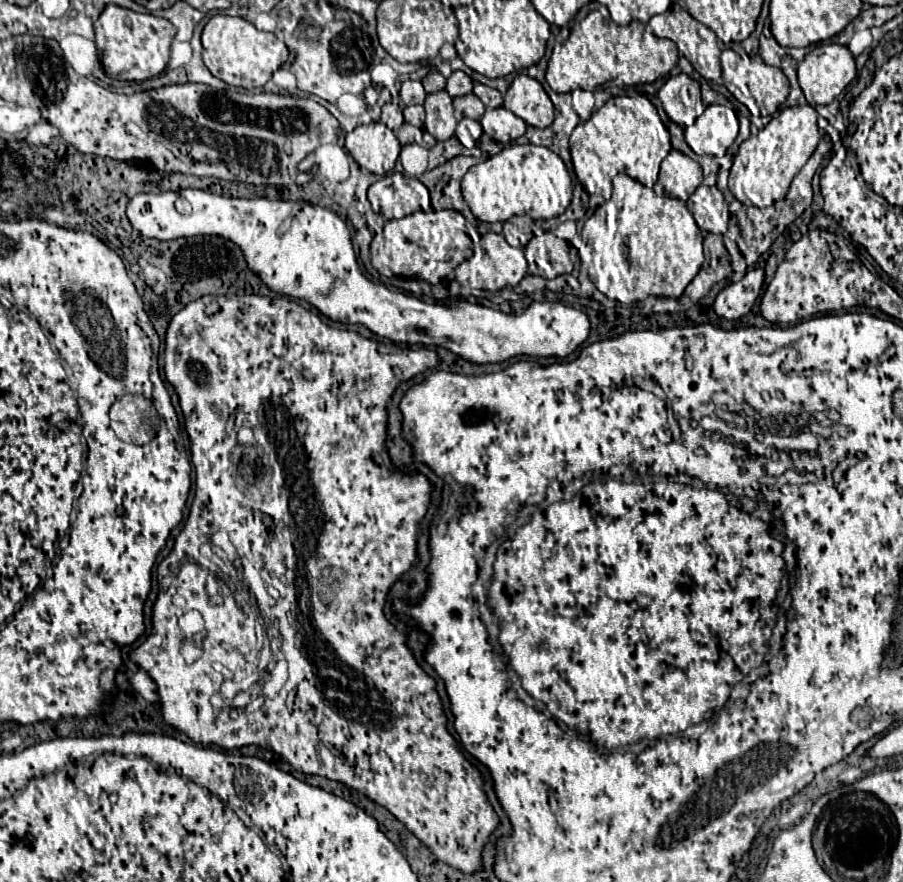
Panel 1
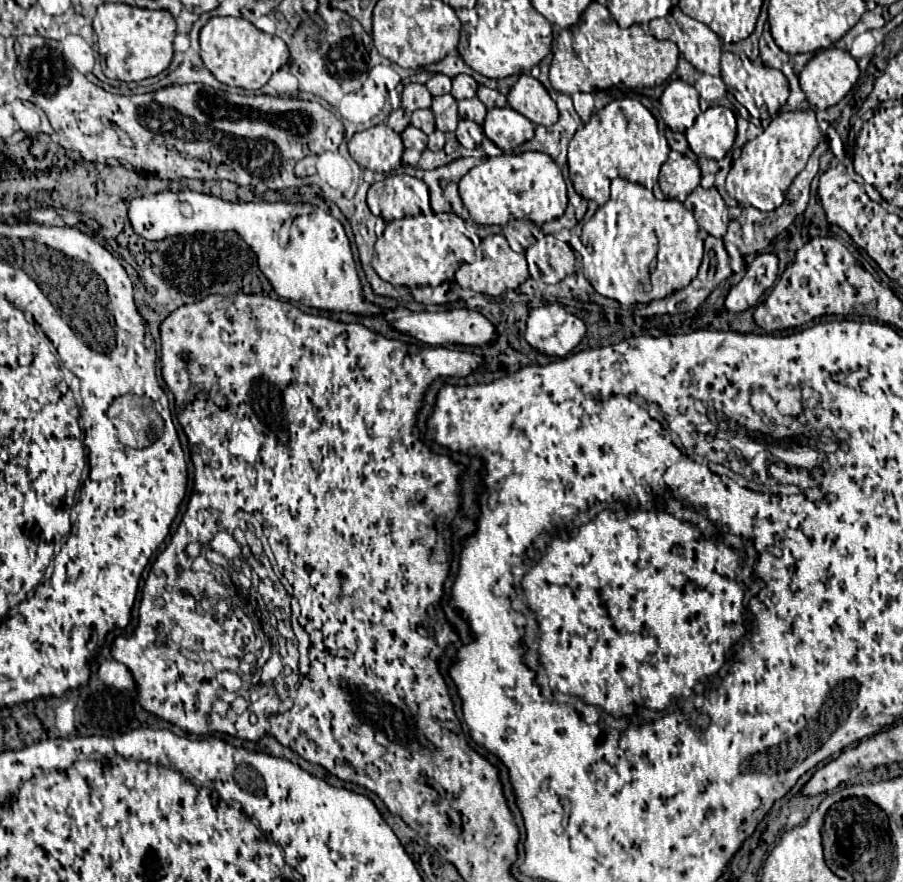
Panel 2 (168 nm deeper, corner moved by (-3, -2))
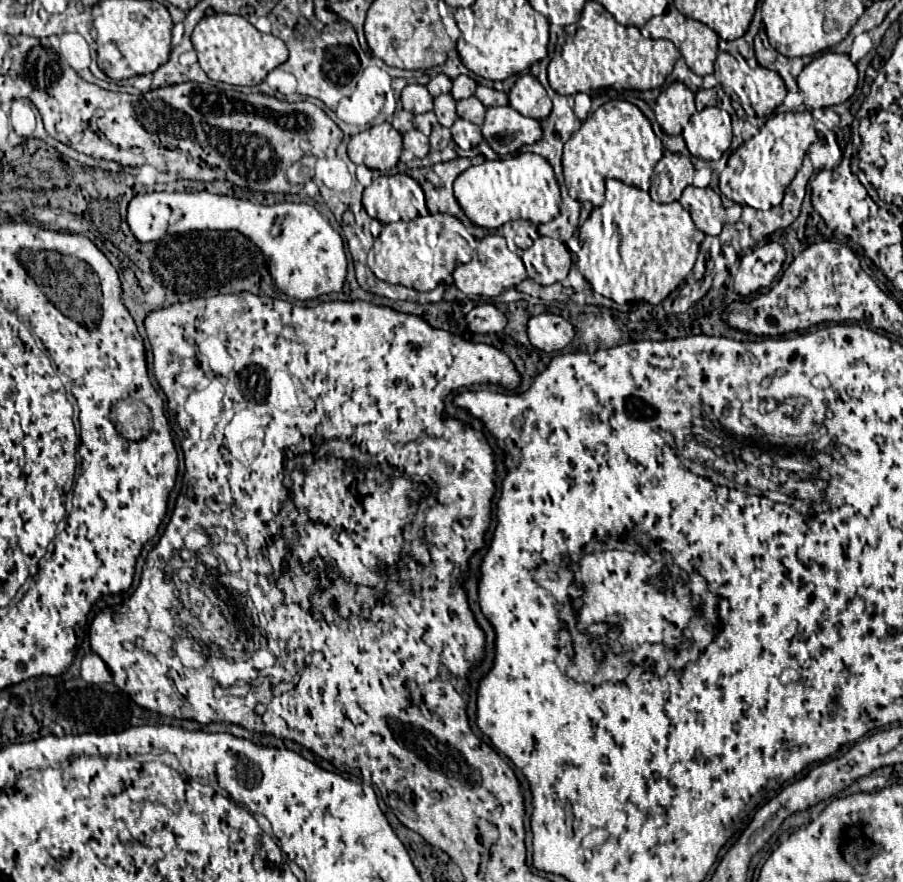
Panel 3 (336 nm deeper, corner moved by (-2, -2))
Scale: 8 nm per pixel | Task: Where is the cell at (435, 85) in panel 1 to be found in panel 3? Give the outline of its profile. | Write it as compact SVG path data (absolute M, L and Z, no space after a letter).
M439 73L439 75L435 75L435 77L427 83L427 89L429 89L429 93L431 93L433 97L437 97L437 95L441 95L441 93L449 93L449 91L451 91L451 79L449 79L447 75Z

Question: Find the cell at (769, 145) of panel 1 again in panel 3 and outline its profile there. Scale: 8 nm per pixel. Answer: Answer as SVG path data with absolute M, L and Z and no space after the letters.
M801 111L801 113L777 113L771 119L767 119L767 123L759 129L759 133L749 139L747 143L743 143L727 161L727 167L723 169L723 173L719 175L719 189L725 197L729 197L731 201L739 203L739 205L749 205L753 209L771 209L775 205L781 203L783 193L787 189L787 185L793 181L793 177L797 175L797 171L801 169L803 157L809 149L811 143L819 140L818 133L815 131L815 121L811 117L809 111Z

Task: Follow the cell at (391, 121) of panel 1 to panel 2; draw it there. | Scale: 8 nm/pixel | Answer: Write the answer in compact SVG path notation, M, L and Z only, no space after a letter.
M396 109L388 117L388 127L392 127L396 133L402 133L410 125L410 115L404 109Z

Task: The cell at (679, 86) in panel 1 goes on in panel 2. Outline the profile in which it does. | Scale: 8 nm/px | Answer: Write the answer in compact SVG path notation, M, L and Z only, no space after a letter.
M674 79L666 85L660 97L660 115L672 131L684 133L694 125L694 119L700 115L698 91L682 79Z

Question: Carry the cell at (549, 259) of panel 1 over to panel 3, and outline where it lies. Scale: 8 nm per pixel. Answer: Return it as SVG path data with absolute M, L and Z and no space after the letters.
M539 237L527 251L521 251L529 279L541 285L563 281L571 267L571 253L565 243L551 237Z

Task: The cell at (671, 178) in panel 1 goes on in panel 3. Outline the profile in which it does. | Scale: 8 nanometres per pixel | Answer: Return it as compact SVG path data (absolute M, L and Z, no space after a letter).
M665 151L663 159L657 163L654 170L658 172L657 193L661 203L679 200L683 189L693 183L695 167L693 167L691 159L681 153Z

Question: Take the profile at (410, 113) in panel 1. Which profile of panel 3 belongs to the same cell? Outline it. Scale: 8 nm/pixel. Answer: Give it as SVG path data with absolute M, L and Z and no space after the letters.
M431 111L431 113L425 113L425 115L415 115L415 127L417 127L421 133L429 135L435 125L437 125L437 119L435 119L435 113L433 113L433 111Z

